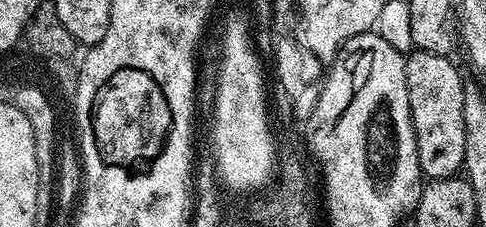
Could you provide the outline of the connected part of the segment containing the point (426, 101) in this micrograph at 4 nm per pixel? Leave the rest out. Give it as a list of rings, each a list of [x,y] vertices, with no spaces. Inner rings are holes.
[[[412,50],[406,60],[411,120],[415,126],[417,157],[421,169],[428,180],[456,178],[465,167],[465,133],[469,118],[469,102],[467,103],[467,95],[463,92],[463,75],[445,55]]]

